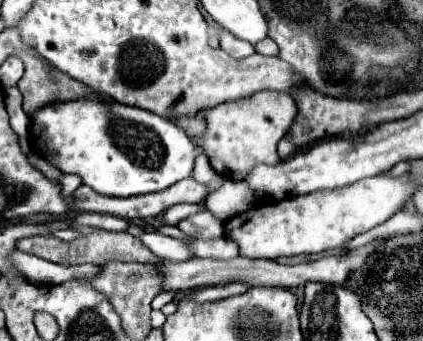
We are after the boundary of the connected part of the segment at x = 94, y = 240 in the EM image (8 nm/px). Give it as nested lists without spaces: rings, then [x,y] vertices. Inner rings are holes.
[[[96,229],[90,235],[78,237],[70,243],[60,241],[58,237],[26,237],[20,239],[16,243],[18,251],[48,259],[52,263],[60,263],[60,265],[82,265],[82,263],[92,263],[92,265],[104,265],[106,261],[138,261],[138,263],[156,263],[156,255],[146,249],[136,237],[132,237],[130,233],[114,233],[114,231],[104,231],[104,229]]]

